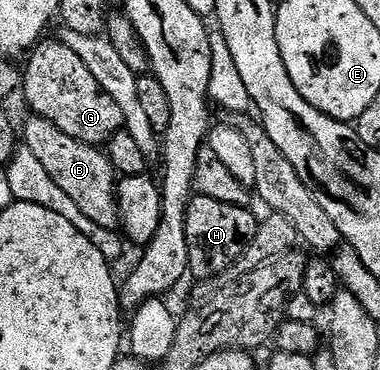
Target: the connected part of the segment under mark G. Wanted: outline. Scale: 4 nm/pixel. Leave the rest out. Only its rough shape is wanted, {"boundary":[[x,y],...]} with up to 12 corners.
{"boundary":[[60,40],[23,66],[32,113],[88,146],[123,112]]}

